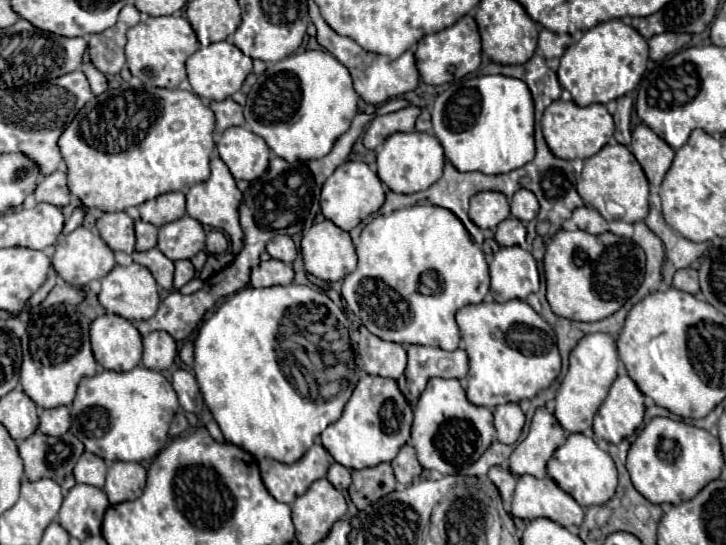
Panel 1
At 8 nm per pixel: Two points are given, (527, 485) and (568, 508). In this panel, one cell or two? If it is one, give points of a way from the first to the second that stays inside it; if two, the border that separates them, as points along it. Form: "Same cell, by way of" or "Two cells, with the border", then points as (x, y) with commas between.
Same cell, by way of (547, 497)

